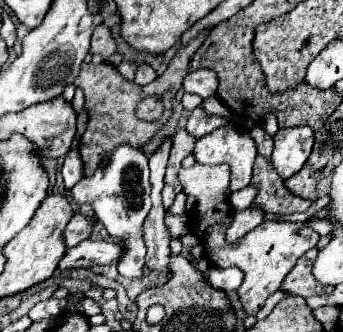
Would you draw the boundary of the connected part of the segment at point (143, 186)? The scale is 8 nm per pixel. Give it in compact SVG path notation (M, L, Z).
M121 144L113 148L107 156L107 162L95 170L91 178L81 178L75 188L71 188L73 200L77 206L89 204L95 212L95 218L105 224L107 232L123 242L125 252L123 260L119 260L119 276L127 278L141 278L143 266L145 266L145 244L141 234L143 218L147 216L147 210L151 208L149 198L149 158L141 148Z

